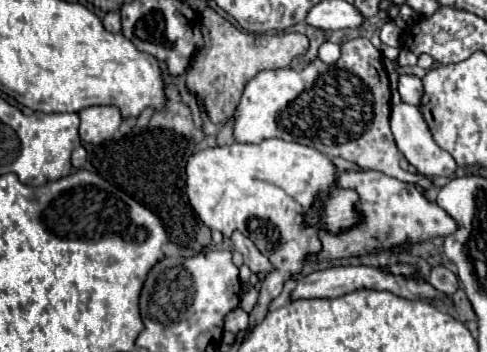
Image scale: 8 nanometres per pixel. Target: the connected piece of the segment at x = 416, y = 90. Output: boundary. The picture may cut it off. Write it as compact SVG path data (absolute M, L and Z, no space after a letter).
M399 75L399 85L397 85L399 97L403 103L409 105L419 105L421 95L423 95L423 83L419 77L413 75Z

